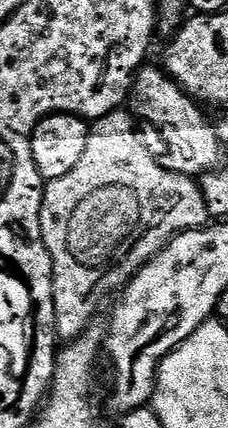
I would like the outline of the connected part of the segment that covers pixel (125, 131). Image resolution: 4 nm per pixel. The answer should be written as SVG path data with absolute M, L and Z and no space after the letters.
M124 108L92 122L87 147L77 166L67 171L63 179L48 182L41 194L41 230L53 264L55 327L62 342L72 343L82 337L94 324L97 308L113 292L116 294L119 286L128 282L176 234L186 233L189 229L204 229L210 224L200 184L192 177L171 172L158 158L156 161L152 151L141 142L137 129L139 125L132 112Z

